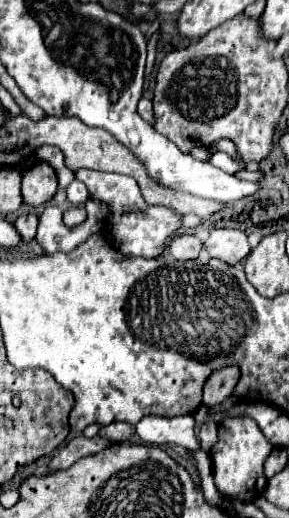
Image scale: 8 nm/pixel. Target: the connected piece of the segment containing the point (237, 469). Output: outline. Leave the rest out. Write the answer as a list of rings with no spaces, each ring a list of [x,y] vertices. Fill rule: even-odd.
[[[240,415],[240,417],[226,417],[218,425],[218,441],[210,449],[210,461],[212,461],[212,477],[218,487],[218,491],[236,497],[238,501],[252,501],[260,499],[266,487],[266,475],[264,475],[264,461],[272,453],[272,445],[260,431],[258,423],[252,417]]]

